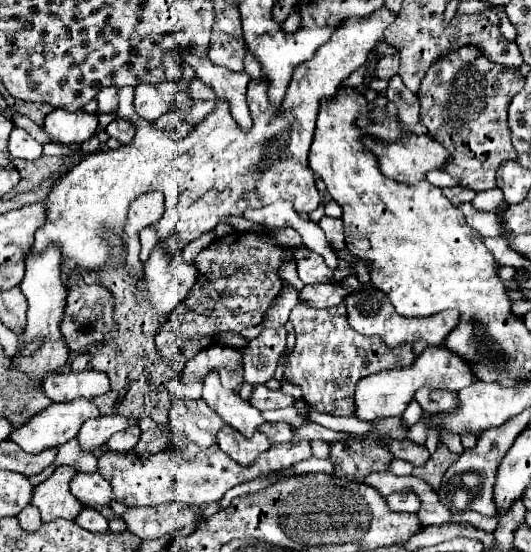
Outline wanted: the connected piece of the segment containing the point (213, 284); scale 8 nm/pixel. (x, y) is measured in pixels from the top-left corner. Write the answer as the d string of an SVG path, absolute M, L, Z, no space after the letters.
M236 232L218 238L198 254L194 262L198 268L198 282L192 288L192 294L178 304L178 308L158 330L156 340L162 344L166 338L170 338L176 354L178 344L196 334L216 336L220 332L228 332L228 328L232 328L232 332L242 332L244 328L256 326L282 288L278 268L284 256L286 252L266 234Z

